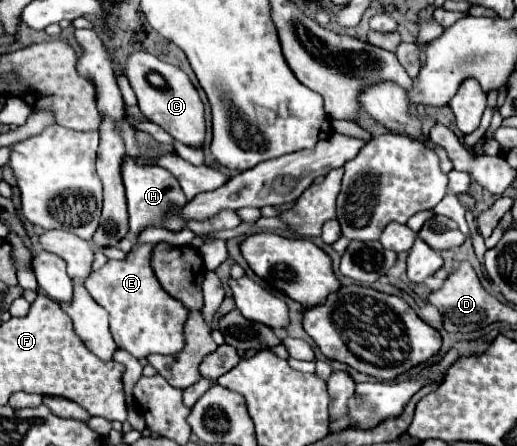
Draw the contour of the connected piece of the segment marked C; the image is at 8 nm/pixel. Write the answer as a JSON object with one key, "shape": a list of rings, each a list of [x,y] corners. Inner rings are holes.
{"shape":[[[133,51],[127,57],[127,67],[123,73],[127,73],[127,79],[135,91],[143,117],[157,123],[173,139],[179,139],[185,145],[203,147],[203,141],[205,141],[203,103],[185,71],[161,61],[159,57],[147,53],[147,51]],[[153,73],[157,73],[161,79],[149,79],[149,75],[153,75]]]}

